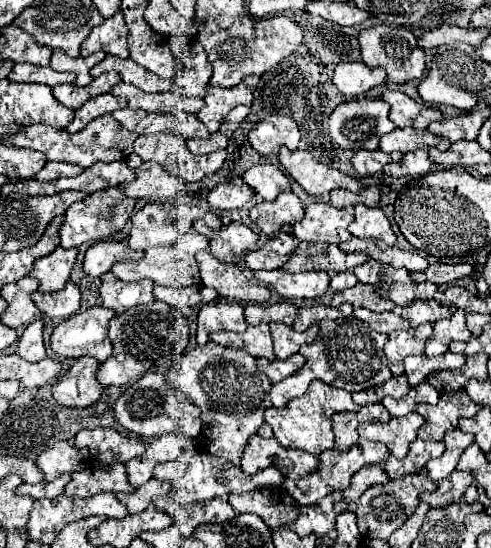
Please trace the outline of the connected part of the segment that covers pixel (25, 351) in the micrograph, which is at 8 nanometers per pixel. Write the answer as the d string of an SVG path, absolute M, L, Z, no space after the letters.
M37 319L33 323L29 323L19 341L17 341L17 353L25 359L25 361L41 361L45 357L45 345L43 345L43 321Z

